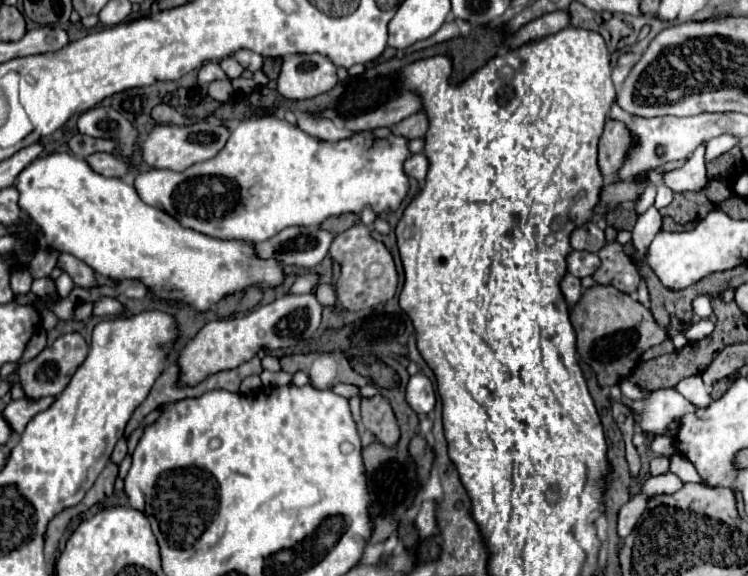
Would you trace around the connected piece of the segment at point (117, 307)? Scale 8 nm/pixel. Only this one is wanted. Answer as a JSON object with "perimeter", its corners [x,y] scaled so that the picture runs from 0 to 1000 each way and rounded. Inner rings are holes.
{"perimeter":[[[136,516],[136,523],[126,526],[126,547],[131,550],[158,550],[163,547],[166,530],[158,519],[142,519]]]}

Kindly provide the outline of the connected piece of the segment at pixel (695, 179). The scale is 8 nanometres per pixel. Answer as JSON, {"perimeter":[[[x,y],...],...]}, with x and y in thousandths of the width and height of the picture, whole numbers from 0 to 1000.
{"perimeter":[[[936,252],[909,293],[896,297],[890,304],[890,321],[900,333],[936,335],[936,332],[941,332],[939,325],[947,321],[947,304],[944,304],[944,290],[941,290],[941,252]]]}

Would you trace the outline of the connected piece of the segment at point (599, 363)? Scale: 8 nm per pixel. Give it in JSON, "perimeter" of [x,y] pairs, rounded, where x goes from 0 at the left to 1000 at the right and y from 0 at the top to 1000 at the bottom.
{"perimeter":[[[794,495],[783,502],[778,519],[762,540],[762,557],[773,589],[773,616],[794,641],[802,672],[829,668],[850,641],[858,613],[882,599],[893,585],[893,578],[880,568],[864,530],[848,523],[840,509],[826,505],[821,495]]]}

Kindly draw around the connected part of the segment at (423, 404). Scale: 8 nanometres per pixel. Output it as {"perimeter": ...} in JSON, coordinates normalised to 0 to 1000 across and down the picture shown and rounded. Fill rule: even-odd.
{"perimeter":[[[567,648],[551,651],[543,675],[543,696],[559,720],[570,720],[580,710],[583,703],[580,672],[578,672],[578,661]]]}

